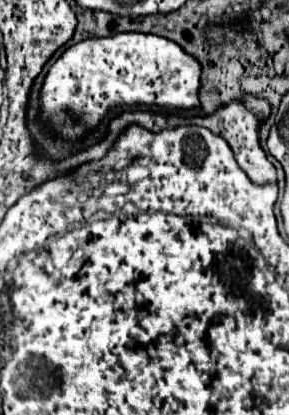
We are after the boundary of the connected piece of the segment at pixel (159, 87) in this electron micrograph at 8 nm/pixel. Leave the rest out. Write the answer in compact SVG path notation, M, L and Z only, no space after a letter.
M118 33L106 39L86 39L68 47L62 53L62 57L50 67L40 97L42 121L46 125L54 125L62 141L76 141L82 139L86 131L94 129L114 105L142 103L142 105L164 105L176 109L194 109L200 105L198 87L200 87L200 63L188 53L180 51L176 43L164 37L144 33Z

